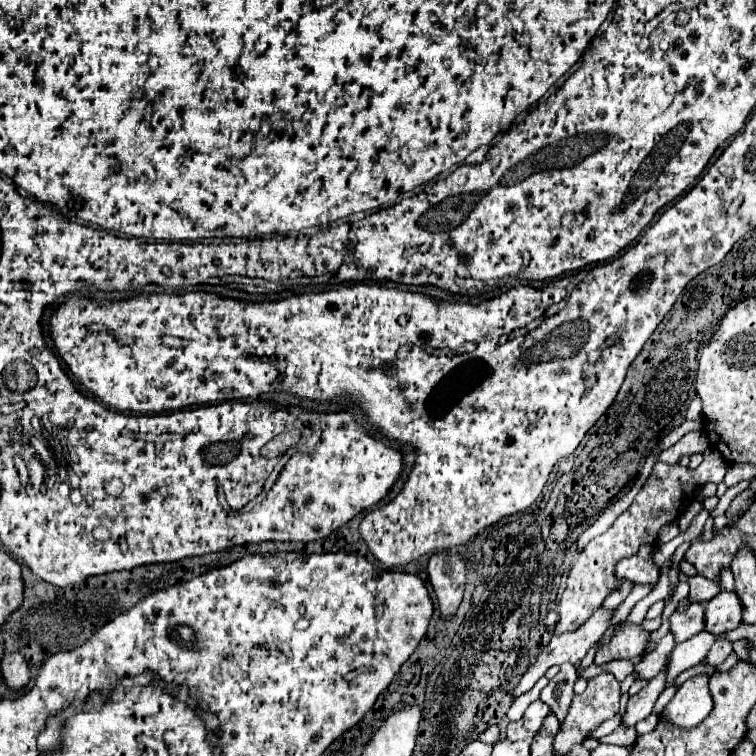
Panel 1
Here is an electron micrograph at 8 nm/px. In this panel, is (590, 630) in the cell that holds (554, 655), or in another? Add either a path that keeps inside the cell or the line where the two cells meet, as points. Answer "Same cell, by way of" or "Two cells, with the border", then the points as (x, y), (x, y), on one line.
Same cell, by way of (576, 646)

